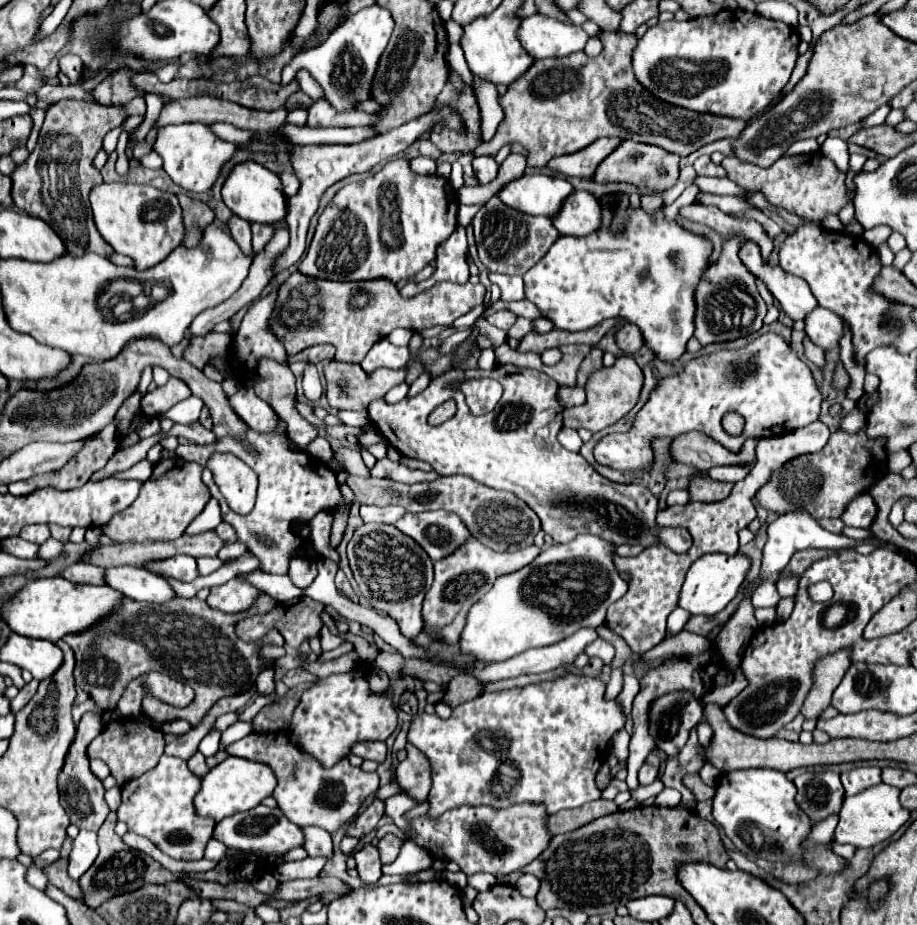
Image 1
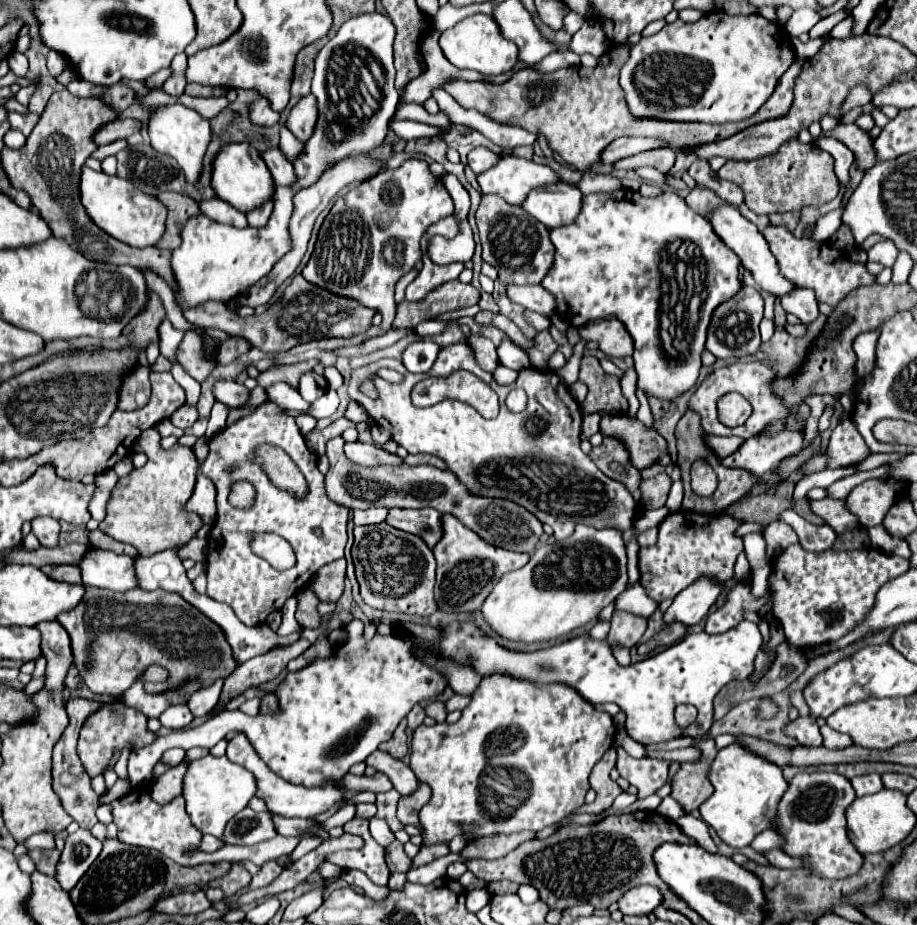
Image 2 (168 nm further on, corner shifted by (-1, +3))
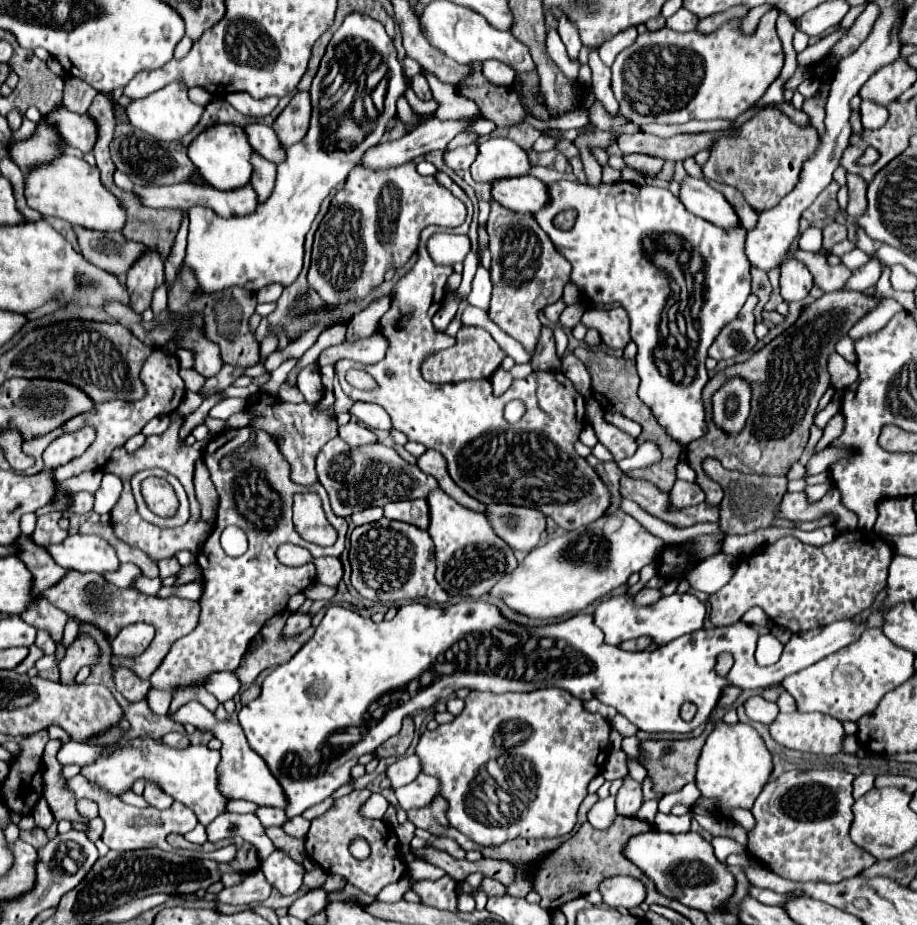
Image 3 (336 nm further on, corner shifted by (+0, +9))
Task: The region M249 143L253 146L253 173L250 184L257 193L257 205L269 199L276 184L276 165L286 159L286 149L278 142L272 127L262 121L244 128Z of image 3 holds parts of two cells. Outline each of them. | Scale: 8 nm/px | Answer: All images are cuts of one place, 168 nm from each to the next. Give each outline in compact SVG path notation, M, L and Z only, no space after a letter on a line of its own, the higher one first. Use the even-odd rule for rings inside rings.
M262 121L252 123L244 128L254 153L261 155L265 160L281 165L286 159L286 149L278 142L277 134L272 127L266 126Z
M253 153L251 162L253 163L253 173L250 184L254 192L257 193L257 205L260 205L268 200L273 192L276 184L276 165L257 153Z

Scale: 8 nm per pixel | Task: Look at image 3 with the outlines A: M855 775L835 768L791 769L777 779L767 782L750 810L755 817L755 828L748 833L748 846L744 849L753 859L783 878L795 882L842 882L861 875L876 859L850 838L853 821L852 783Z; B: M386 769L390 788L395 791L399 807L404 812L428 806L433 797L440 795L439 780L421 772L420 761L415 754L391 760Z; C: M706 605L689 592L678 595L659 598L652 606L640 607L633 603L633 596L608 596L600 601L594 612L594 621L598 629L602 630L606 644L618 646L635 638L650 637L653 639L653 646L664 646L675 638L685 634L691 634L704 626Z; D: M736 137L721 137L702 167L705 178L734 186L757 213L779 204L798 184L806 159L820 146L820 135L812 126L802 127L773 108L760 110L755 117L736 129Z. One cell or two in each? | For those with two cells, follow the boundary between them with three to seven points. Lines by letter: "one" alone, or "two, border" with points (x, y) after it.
A: one
B: two, border (421, 772), (406, 784), (394, 790)
C: one
D: one

